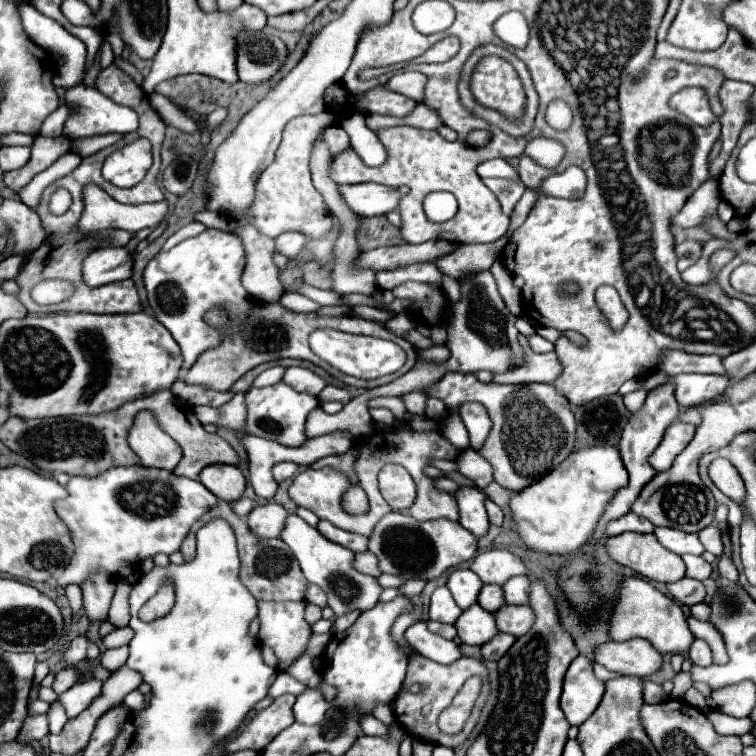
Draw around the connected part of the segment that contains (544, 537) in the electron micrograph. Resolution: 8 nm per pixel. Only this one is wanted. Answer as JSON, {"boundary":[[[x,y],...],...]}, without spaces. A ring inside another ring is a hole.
{"boundary":[[[597,444],[593,448],[583,448],[579,452],[573,452],[561,466],[557,466],[553,472],[543,476],[539,482],[533,482],[529,488],[517,492],[509,500],[511,516],[515,522],[515,532],[525,542],[529,550],[543,552],[543,554],[569,554],[579,550],[589,536],[595,532],[595,526],[605,512],[605,504],[613,498],[617,488],[627,484],[627,470],[617,454],[617,448],[609,444]]]}

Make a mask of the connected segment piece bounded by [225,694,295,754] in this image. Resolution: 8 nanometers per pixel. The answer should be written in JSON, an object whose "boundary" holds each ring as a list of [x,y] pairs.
{"boundary":[[[283,694],[279,698],[275,698],[275,702],[257,712],[243,728],[243,732],[229,740],[225,744],[225,750],[237,752],[237,750],[245,750],[245,748],[255,748],[255,750],[263,750],[281,730],[285,730],[289,724],[293,724],[293,708],[295,704],[295,696],[293,694]]]}

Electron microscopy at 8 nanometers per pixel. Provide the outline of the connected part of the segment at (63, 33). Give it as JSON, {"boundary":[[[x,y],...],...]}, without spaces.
{"boundary":[[[25,4],[19,12],[27,34],[33,36],[33,42],[47,52],[55,52],[65,58],[65,64],[57,70],[57,78],[53,78],[53,84],[61,88],[81,84],[85,78],[85,44],[71,36],[59,22],[37,12],[31,4]]]}

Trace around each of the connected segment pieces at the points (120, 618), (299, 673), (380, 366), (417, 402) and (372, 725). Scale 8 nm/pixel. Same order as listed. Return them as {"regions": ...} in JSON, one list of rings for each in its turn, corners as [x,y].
{"regions":[[[[117,584],[111,610],[109,610],[109,622],[115,626],[127,626],[129,624],[129,584]]],[[[305,652],[287,672],[295,676],[299,682],[303,682],[305,686],[317,686],[321,682],[317,670],[313,668],[313,656],[309,652]]],[[[315,330],[309,336],[309,344],[311,344],[311,350],[317,356],[321,356],[325,362],[335,366],[343,374],[349,374],[355,378],[365,378],[365,380],[381,378],[381,376],[397,372],[405,364],[405,352],[391,340],[343,334],[337,330]]],[[[411,392],[400,396],[406,410],[412,414],[424,414],[427,396],[423,392]]],[[[367,716],[367,718],[363,718],[361,726],[363,726],[363,732],[365,732],[365,734],[371,734],[371,736],[389,736],[389,726],[385,726],[385,724],[383,724],[381,720],[377,720],[377,718]]]]}

